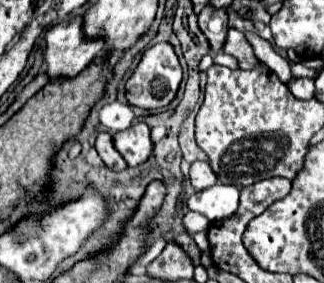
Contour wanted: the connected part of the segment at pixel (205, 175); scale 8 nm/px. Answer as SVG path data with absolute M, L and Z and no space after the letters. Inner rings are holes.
M194 162L190 166L188 178L190 178L190 184L194 186L194 190L204 190L204 188L210 188L212 184L216 184L216 174L212 172L208 162Z

